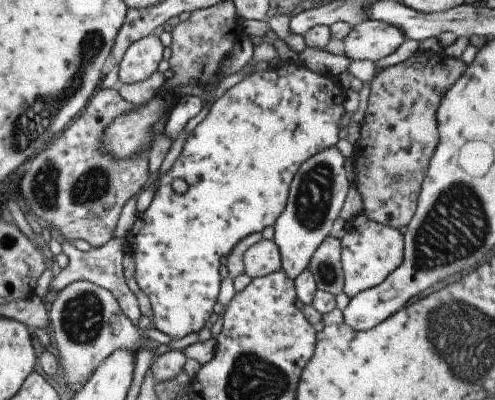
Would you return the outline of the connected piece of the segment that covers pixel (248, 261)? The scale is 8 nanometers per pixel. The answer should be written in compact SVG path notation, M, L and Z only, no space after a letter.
M273 240L257 241L243 255L243 273L259 278L280 269L280 256Z

